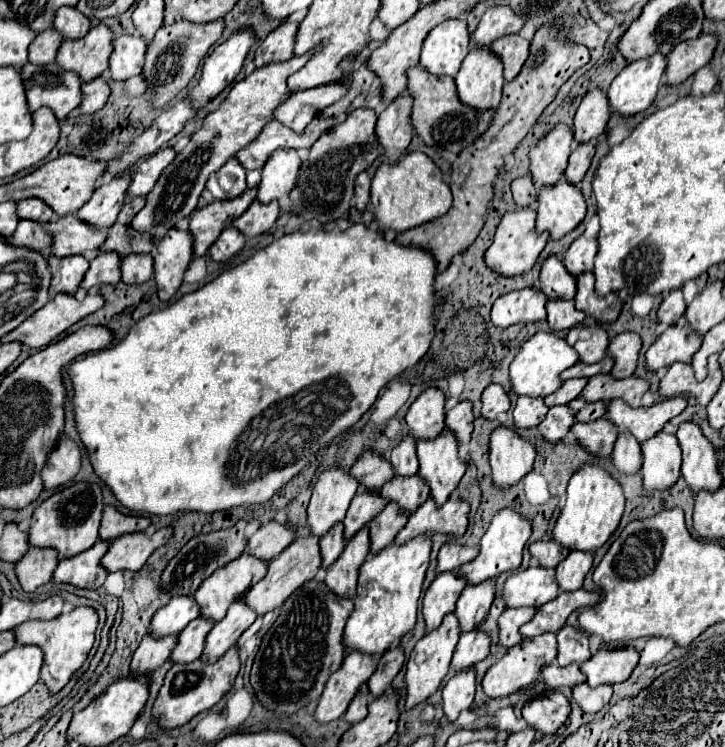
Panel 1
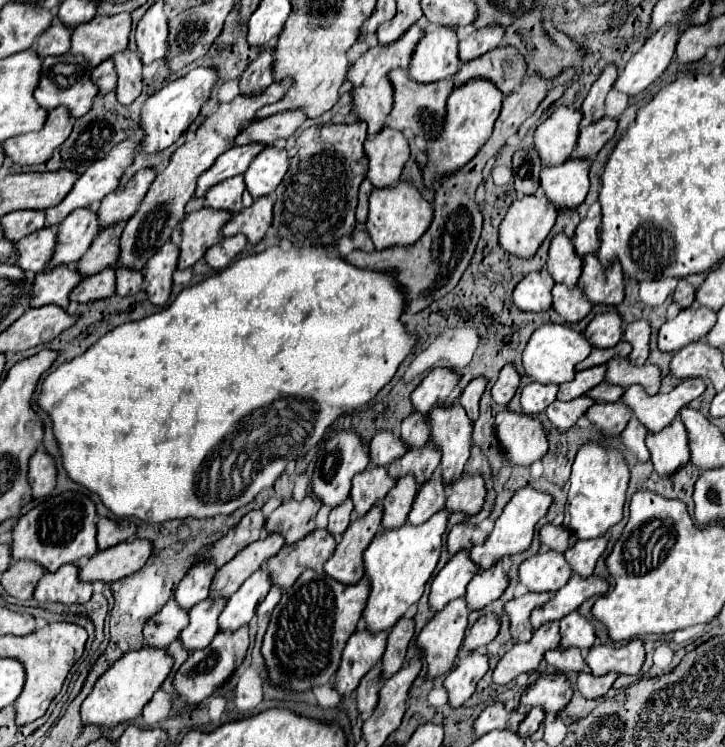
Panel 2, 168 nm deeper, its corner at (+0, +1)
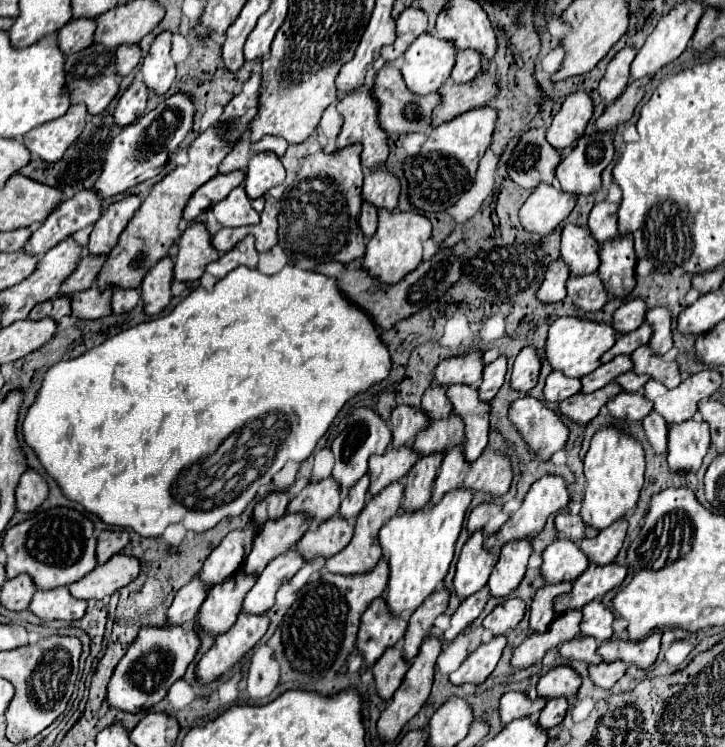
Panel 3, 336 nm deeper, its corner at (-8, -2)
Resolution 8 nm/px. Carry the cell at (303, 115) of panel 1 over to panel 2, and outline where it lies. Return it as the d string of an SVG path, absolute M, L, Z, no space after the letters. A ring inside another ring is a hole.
M284 111L272 117L266 117L262 121L254 121L246 131L242 131L234 145L250 145L250 143L260 143L260 145L272 145L280 139L288 139L302 123L304 123L304 113L302 111Z

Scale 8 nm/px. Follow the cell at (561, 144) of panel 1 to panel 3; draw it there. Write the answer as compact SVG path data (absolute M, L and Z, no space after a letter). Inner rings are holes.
M586 92L570 94L560 112L554 116L552 126L546 132L546 140L556 148L564 150L584 134L588 120L592 118L592 100Z

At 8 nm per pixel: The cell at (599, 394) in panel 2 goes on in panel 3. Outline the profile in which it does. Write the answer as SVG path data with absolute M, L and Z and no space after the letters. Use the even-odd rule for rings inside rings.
M626 372L626 374L622 374L622 378L618 378L618 380L614 380L624 392L638 392L638 390L642 390L644 388L644 384L648 382L648 378L646 376L638 376L638 374L634 374L634 372Z

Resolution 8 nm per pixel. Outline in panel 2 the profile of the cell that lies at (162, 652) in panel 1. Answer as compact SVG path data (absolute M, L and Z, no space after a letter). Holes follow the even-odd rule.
M172 597L154 617L150 617L144 625L144 645L166 649L172 641L176 641L182 629L188 623L188 611L182 609Z

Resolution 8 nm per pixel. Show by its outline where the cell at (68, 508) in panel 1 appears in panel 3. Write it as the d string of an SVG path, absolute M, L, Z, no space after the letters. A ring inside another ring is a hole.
M66 506L38 512L32 518L8 528L4 534L4 550L8 554L8 578L26 572L42 590L68 586L98 566L92 520L82 512Z

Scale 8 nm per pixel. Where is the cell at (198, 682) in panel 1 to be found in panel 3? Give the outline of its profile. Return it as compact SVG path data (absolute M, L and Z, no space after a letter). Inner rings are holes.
M240 612L236 624L226 634L218 636L214 646L200 658L196 666L196 680L202 686L218 680L236 662L240 662L248 650L256 646L256 642L264 636L266 628L268 628L266 614L252 616Z

